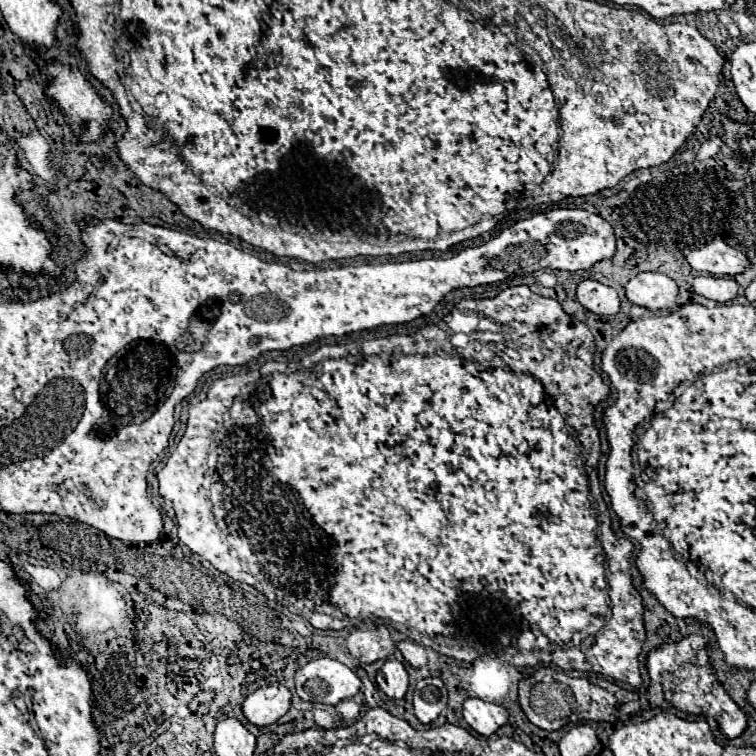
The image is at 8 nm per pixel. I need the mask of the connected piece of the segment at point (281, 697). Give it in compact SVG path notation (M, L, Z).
M283 684L261 686L243 702L243 714L255 726L267 726L285 716L293 706L291 692Z

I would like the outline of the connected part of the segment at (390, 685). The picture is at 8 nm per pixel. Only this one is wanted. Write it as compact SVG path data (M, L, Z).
M385 660L383 668L377 672L377 686L389 698L403 698L409 688L409 674L399 660Z

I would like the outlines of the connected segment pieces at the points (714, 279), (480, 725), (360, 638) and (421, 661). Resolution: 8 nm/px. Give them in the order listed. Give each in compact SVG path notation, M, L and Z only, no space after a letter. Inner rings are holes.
M697 276L693 288L697 294L721 304L733 300L739 294L739 284L733 278L721 278L721 276Z
M467 698L463 704L463 718L481 736L491 736L509 720L509 712L493 702Z
M377 626L373 630L355 630L347 638L349 652L361 662L377 662L385 660L393 652L393 640L389 636L387 626Z
M403 640L397 644L397 648L401 650L403 658L413 666L413 668L421 668L427 664L427 654L425 654L425 648L417 642L411 642L411 640Z

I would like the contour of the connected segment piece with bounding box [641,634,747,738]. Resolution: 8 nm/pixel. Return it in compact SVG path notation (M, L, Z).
M689 634L677 642L663 644L651 650L647 656L647 670L651 676L651 688L657 692L649 700L643 700L641 708L655 708L655 706L671 704L689 714L711 716L719 722L719 728L727 738L737 738L747 728L745 712L735 704L735 700L727 694L727 690L715 676L715 670L709 660L707 636Z

